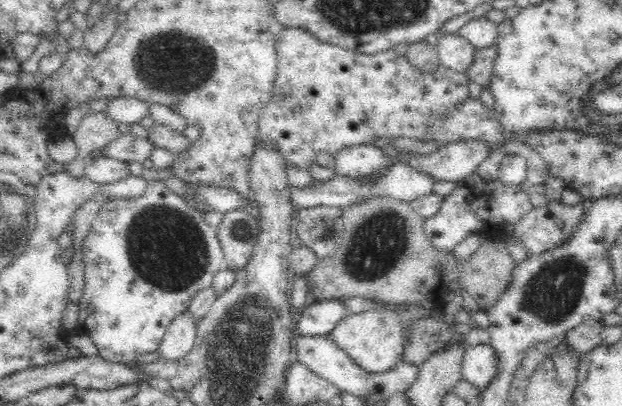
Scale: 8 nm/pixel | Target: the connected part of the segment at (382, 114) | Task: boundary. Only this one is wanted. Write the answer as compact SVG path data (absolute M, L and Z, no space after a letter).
M284 27L282 32L279 32L276 49L278 54L278 78L275 80L274 94L271 96L271 100L263 106L261 115L259 115L256 140L258 144L263 144L263 142L272 144L284 158L287 167L299 167L299 169L308 170L313 165L318 164L317 156L321 153L335 155L351 146L371 144L378 138L405 136L411 140L427 142L427 128L435 120L449 118L470 98L469 81L464 73L461 74L443 66L439 66L438 70L432 74L421 73L406 60L405 56L398 56L393 48L365 55L323 43L318 40L317 36L308 32L307 28Z

